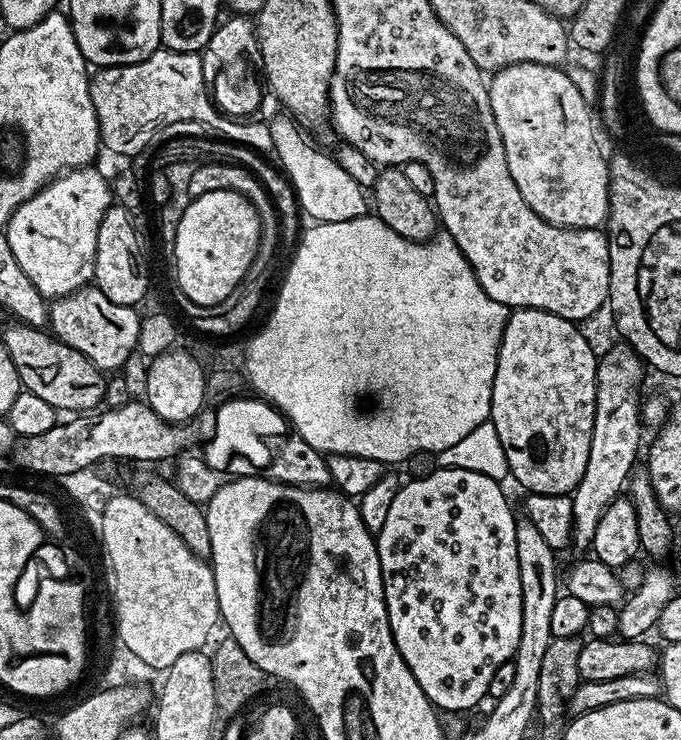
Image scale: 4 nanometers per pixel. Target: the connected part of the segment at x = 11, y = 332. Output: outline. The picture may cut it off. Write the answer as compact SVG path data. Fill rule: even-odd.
M12 322L2 336L2 343L10 354L10 362L14 362L14 370L18 370L21 385L50 402L50 406L66 410L68 414L84 414L103 405L105 373L96 368L86 354L74 350L74 346L66 346L66 342L56 339L51 331Z

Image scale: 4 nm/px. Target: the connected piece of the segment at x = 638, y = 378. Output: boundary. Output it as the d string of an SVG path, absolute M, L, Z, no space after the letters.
M617 342L608 353L599 357L596 366L596 405L594 406L594 434L590 434L590 459L586 461L586 474L582 474L582 482L578 482L578 486L570 494L574 502L574 530L572 531L572 544L575 547L591 549L592 539L594 538L594 530L598 530L598 522L602 522L602 514L606 514L606 506L610 506L610 502L614 502L625 491L629 476L633 469L637 467L636 455L641 455L642 444L640 448L640 428L642 429L642 421L640 419L640 409L642 407L642 395L640 396L640 383L644 380L644 372L646 373L646 365L640 356L633 350L631 346L623 342Z

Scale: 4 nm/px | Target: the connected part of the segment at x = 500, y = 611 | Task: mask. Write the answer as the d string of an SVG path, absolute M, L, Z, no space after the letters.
M437 467L436 472L428 477L418 477L401 483L398 494L394 494L394 502L390 506L386 522L376 536L376 549L382 566L386 614L390 618L390 634L394 634L398 654L402 654L406 666L410 666L410 674L414 674L418 686L422 686L422 694L426 694L433 706L444 714L468 712L480 699L484 700L490 678L503 663L515 657L518 638L522 638L522 581L518 579L518 549L514 543L514 526L518 516L517 513L512 513L508 496L500 488L503 488L501 481L486 478L486 474L474 474L474 470Z

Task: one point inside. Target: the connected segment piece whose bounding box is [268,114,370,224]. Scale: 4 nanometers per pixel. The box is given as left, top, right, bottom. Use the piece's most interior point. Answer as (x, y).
(326, 193)

